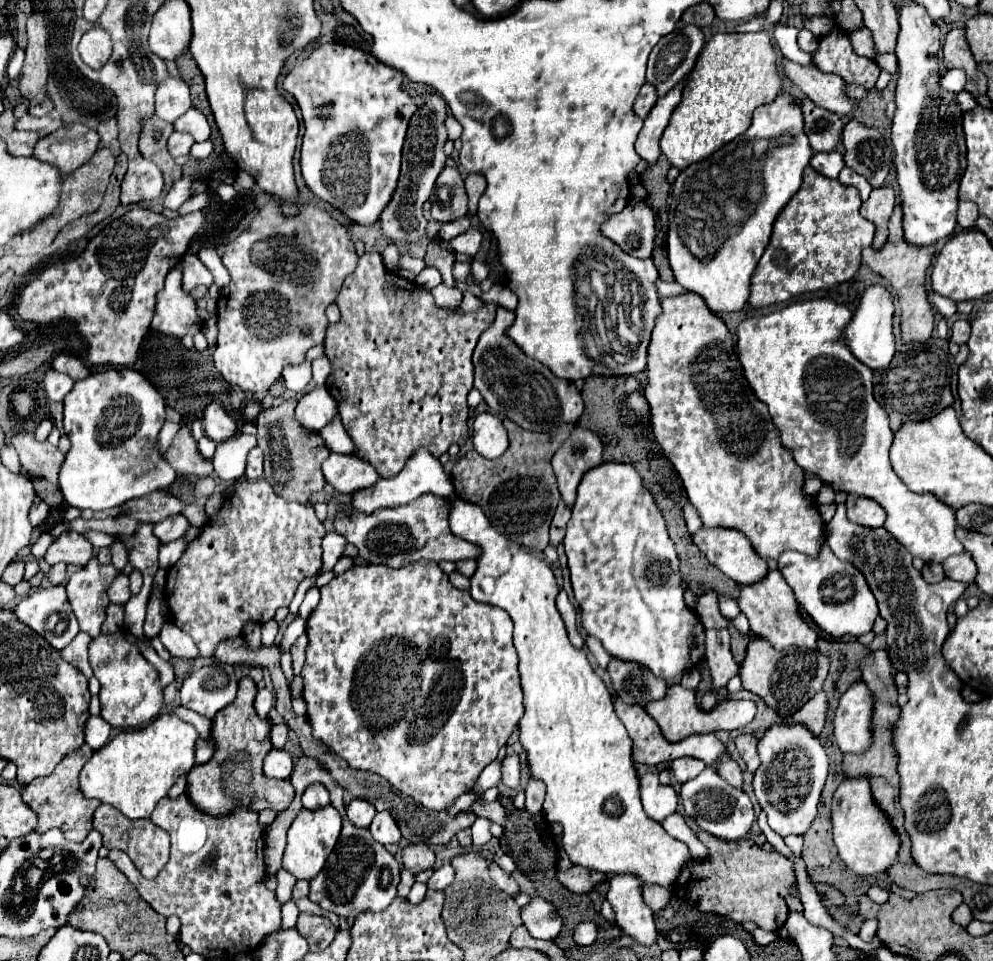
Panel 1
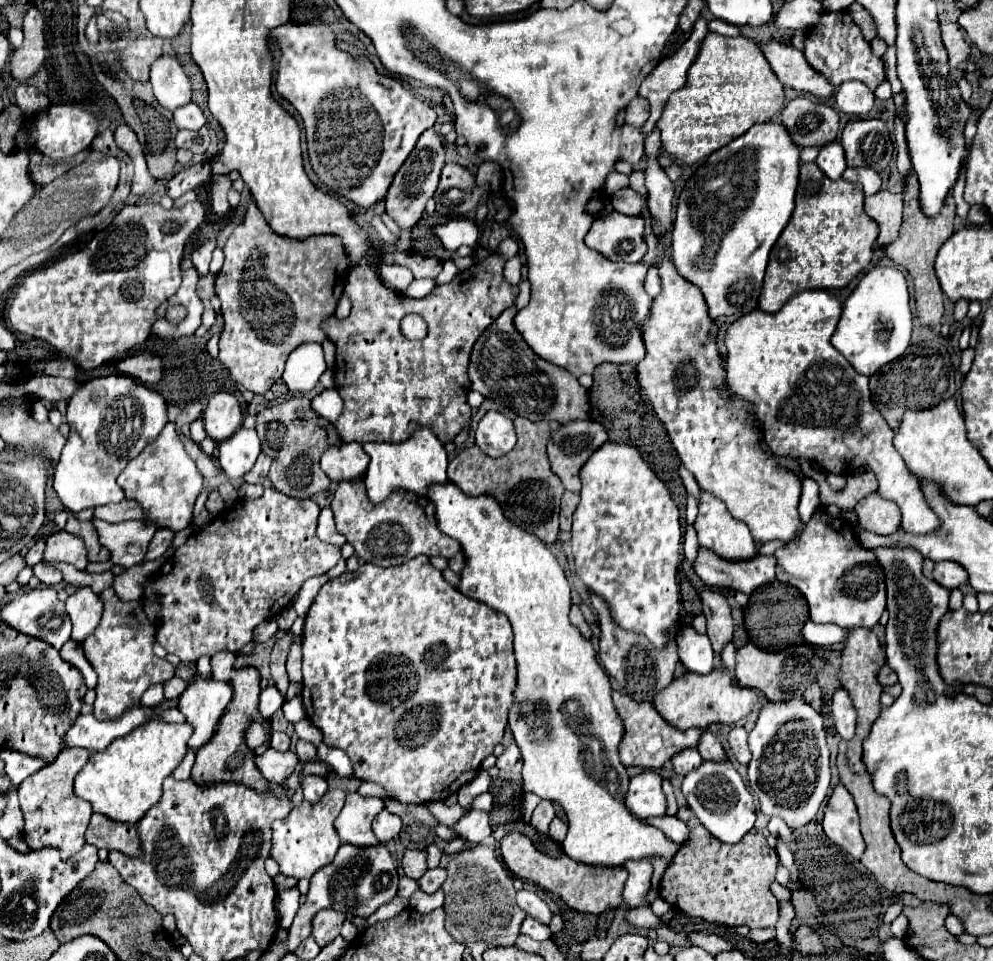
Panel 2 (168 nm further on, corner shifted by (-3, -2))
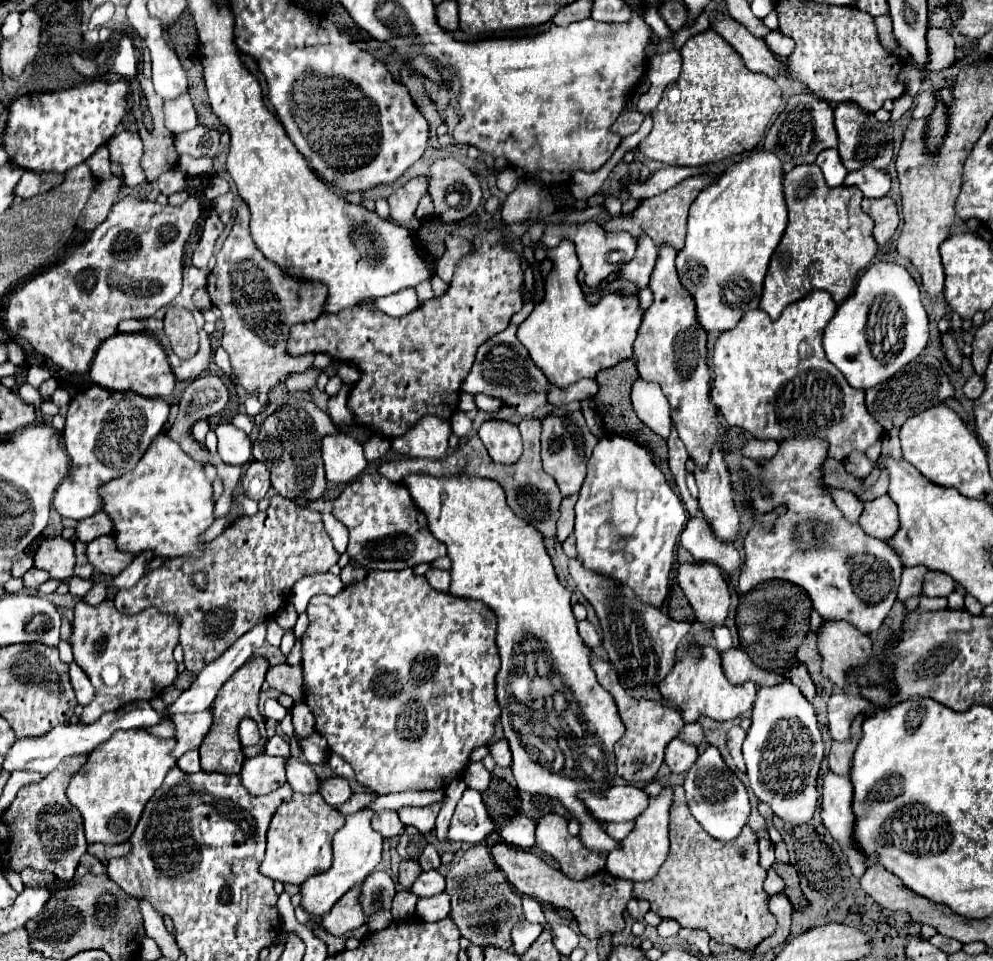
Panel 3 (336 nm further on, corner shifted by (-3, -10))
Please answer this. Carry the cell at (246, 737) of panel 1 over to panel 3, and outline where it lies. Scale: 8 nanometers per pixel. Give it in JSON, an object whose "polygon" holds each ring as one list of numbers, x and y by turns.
{"polygon":[[252,658,248,660,240,670,236,670,220,688,212,712,214,712,214,726,204,738,200,746,200,766,202,772,220,772,220,774,240,774,240,768,244,766,244,752,238,740,238,724,244,718,252,720,264,720,260,710,258,710,258,692,264,682,264,674,268,670,266,658]]}

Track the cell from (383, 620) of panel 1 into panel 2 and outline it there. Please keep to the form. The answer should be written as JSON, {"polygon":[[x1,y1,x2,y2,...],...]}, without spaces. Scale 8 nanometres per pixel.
{"polygon":[[416,556,416,558,404,562,404,564,396,566,396,568,380,568,380,566,374,566,374,564,362,564,356,572,344,572,344,574,340,574,338,578,332,578,330,582,326,582,326,584,320,588,320,592,316,594,316,598,314,598,314,602,312,602,312,606,310,606,308,614,306,614,306,626,304,626,304,634,302,634,302,654,304,654,304,660,302,660,302,672,304,672,302,702,304,702,304,708,306,708,306,714,308,714,310,722,312,722,314,726,322,728,322,732,324,732,324,744,328,744,328,746,332,746,332,748,344,750,344,752,350,756,352,764,354,764,354,776,356,776,356,778,360,778,360,780,364,780,364,782,376,782,376,784,384,786,386,790,394,792,396,798,398,798,402,804,422,804,422,802,428,802,428,800,444,800,444,798,448,798,450,794,458,792,464,784,468,784,468,782,476,776,476,772,480,770,482,760,492,754,494,746,502,742,504,728,506,728,506,724,508,724,508,710,510,710,510,706,514,704,514,686,516,686,516,670,514,670,514,668,516,668,516,660,514,660,514,652,512,652,512,628,510,628,510,622,508,622,508,618,506,618,502,612,488,608,484,602,476,602,476,600,464,596,464,594,458,592,458,588,450,586,450,584,442,578,442,572,436,570,436,568,430,564,428,556]]}

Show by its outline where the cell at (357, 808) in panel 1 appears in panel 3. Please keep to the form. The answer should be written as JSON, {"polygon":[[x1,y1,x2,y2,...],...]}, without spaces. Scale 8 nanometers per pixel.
{"polygon":[[368,808,348,814,344,828,340,828,334,836,334,862,332,862,330,870,308,878,300,886,302,906,306,908,308,914,320,916,320,914,328,912,340,896,344,896,350,888,360,884,368,874,372,874,374,868,378,866,378,862,382,860,382,836,372,830,372,826,370,826,372,816,374,816,374,812]]}

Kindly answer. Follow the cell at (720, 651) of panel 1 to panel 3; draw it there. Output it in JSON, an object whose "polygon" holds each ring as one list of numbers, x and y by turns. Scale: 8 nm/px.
{"polygon":[[680,564,678,582,696,612,698,622,712,630,714,626,724,626,730,606,730,590,724,576,714,564]]}

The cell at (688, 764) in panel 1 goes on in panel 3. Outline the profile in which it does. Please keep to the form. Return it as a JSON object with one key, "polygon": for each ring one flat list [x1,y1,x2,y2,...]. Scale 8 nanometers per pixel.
{"polygon":[[672,740,672,744,668,744,666,748,666,764,670,766,670,770,674,774,684,774,688,772,688,768,692,768,692,764,698,760,698,750,692,744,678,740]]}

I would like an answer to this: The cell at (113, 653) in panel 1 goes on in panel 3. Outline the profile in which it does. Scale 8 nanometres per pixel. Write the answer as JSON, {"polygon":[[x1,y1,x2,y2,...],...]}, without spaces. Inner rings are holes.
{"polygon":[[106,598,98,606,78,602,74,608,74,634,70,638,74,662,88,674,96,688,94,700,84,708,80,720,96,722,102,714,114,712,134,700,150,700,168,688,176,678,176,662,172,650,178,644,178,624,174,616,146,608,138,614,122,614,114,602],[103,679,110,679,110,684]]}

